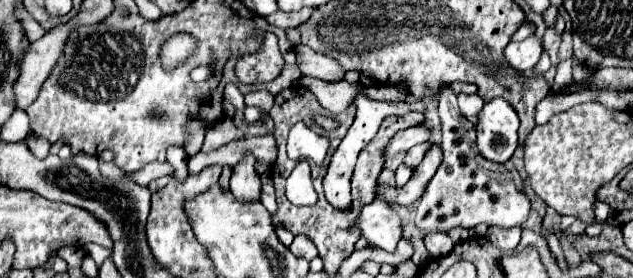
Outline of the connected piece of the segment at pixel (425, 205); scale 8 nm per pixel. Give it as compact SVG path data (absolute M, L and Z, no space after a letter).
M443 84L439 90L439 116L443 124L443 164L419 200L415 218L419 230L429 234L433 230L447 232L453 226L473 228L481 222L489 226L499 224L503 228L523 224L529 216L529 198L515 188L511 172L505 170L503 164L493 164L479 158L475 150L475 128L459 112L457 96L449 84Z

